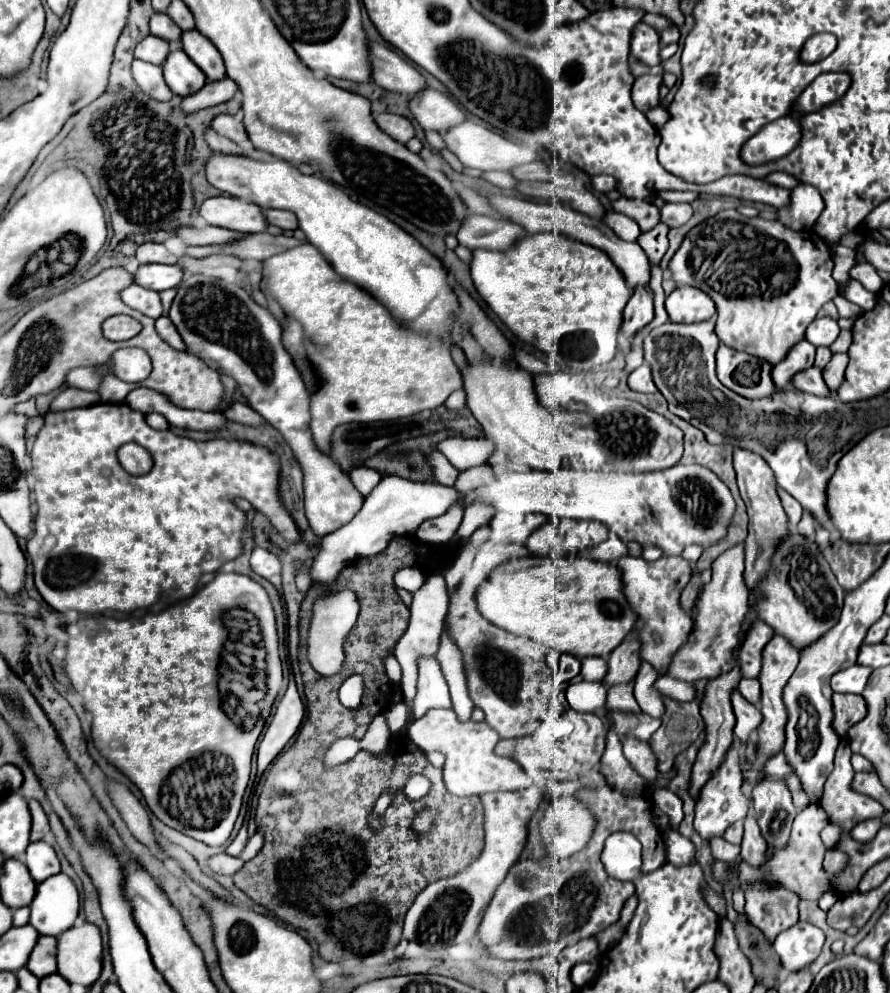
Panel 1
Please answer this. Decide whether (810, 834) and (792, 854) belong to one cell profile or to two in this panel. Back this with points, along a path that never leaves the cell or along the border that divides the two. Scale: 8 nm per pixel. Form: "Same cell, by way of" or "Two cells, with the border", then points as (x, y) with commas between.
Same cell, by way of (805, 850)

